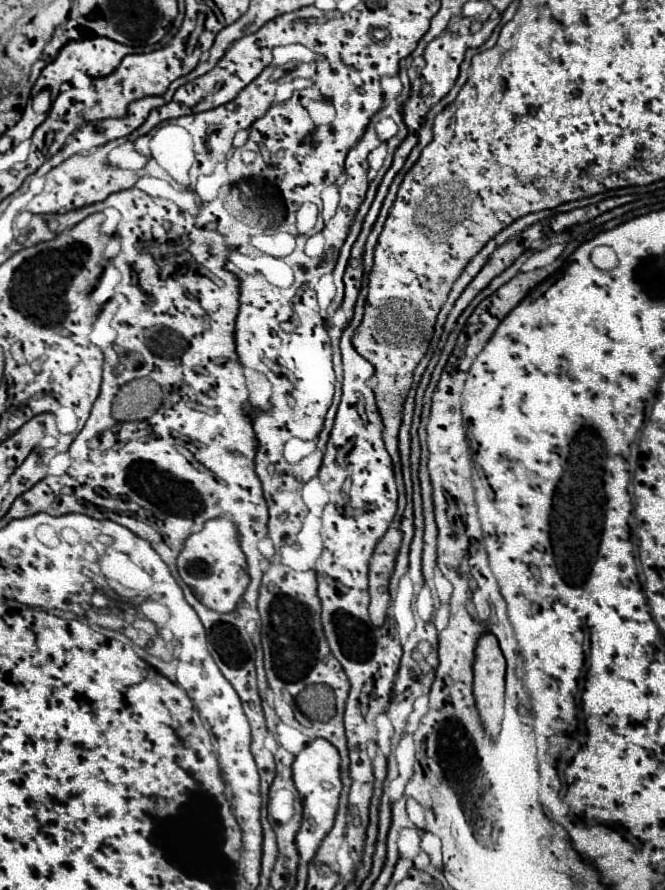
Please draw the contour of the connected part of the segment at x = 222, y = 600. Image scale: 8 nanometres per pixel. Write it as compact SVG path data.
M230 517L210 519L204 523L202 531L192 533L180 551L176 565L182 581L194 591L196 599L218 613L234 611L250 583L246 555L240 549L238 527Z

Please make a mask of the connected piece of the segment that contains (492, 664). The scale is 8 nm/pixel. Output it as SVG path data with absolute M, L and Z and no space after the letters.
M486 633L476 647L474 663L474 697L484 729L490 737L500 733L504 713L504 673L506 661L494 635Z

